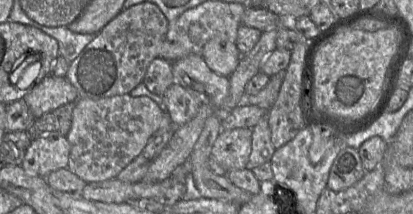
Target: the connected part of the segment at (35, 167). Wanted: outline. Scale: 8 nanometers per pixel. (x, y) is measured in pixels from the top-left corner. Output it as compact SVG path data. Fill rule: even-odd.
M50 132L31 140L21 167L30 175L46 178L51 172L67 168L69 154L67 137Z

